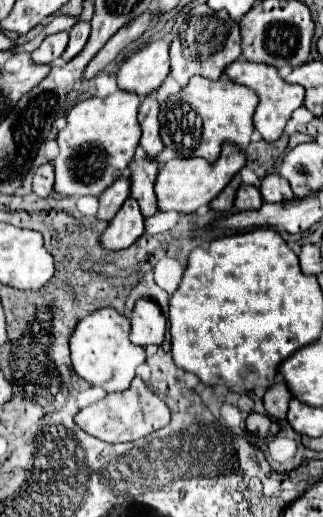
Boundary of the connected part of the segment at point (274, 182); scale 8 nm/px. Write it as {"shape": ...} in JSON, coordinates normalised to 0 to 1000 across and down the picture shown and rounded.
{"shape":[[[827,337],[814,344],[814,356],[802,368],[808,368],[808,379],[820,391],[876,391],[876,387],[907,383],[895,352],[882,344],[870,344],[864,337]]]}

